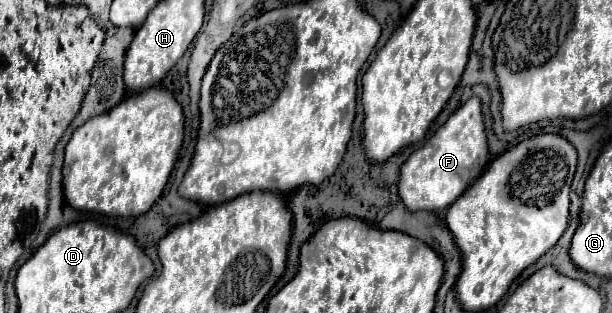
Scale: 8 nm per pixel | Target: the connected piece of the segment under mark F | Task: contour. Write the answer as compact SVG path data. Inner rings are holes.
M474 96L466 104L462 104L438 130L436 134L416 152L400 168L398 194L408 212L418 210L446 210L474 180L486 170L490 162L490 150L484 130L482 106Z

